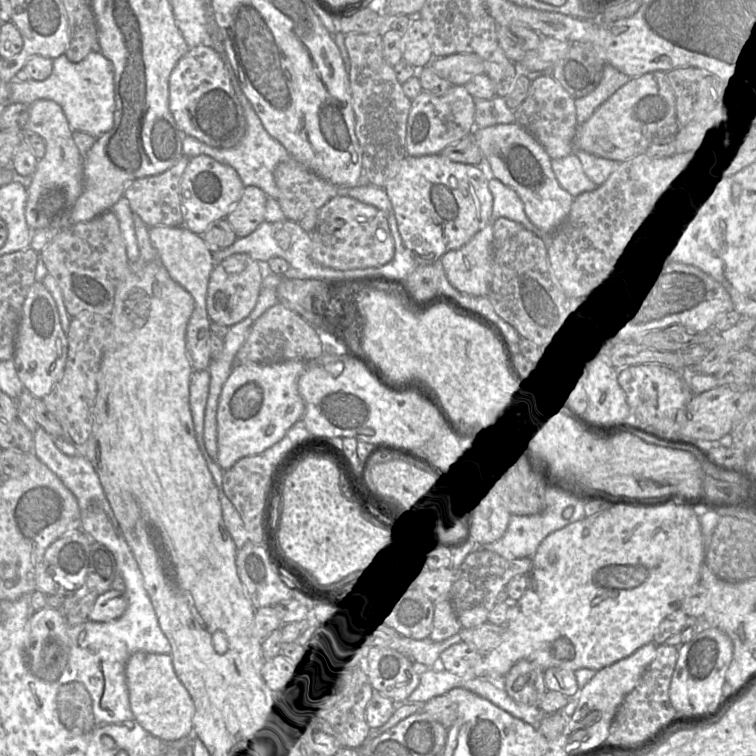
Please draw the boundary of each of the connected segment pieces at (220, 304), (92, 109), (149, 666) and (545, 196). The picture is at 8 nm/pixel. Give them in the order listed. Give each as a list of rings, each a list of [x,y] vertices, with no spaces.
[[[244,253],[231,255],[216,264],[207,292],[207,312],[211,322],[231,327],[246,319],[257,303],[266,272],[265,265]]]
[[[99,42],[92,45],[92,51],[80,62],[72,63],[65,54],[53,59],[52,73],[43,81],[30,77],[24,70],[19,70],[9,83],[8,103],[31,104],[35,100],[55,101],[63,110],[73,131],[88,133],[99,138],[114,125],[114,67],[99,50]]]
[[[136,652],[127,661],[125,675],[131,711],[149,734],[164,742],[193,736],[195,704],[174,671],[171,654]]]
[[[517,123],[475,128],[472,133],[495,179],[516,192],[529,220],[542,232],[554,232],[570,212],[574,197],[558,183],[543,146]]]

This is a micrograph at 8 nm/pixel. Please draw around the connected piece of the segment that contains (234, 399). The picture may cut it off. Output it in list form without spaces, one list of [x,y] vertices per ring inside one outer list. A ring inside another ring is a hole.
[[[307,362],[234,365],[222,388],[217,410],[218,465],[223,470],[229,470],[244,457],[263,454],[303,418],[305,404],[298,391],[298,380]]]

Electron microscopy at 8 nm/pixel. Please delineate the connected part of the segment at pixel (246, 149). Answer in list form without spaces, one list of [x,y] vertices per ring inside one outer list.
[[[212,15],[209,16],[208,41],[210,42],[210,46],[212,46],[220,54],[225,63],[234,91],[243,109],[244,117],[246,120],[246,131],[243,138],[236,146],[226,149],[211,147],[192,136],[183,135],[182,154],[189,158],[200,154],[205,154],[220,163],[227,164],[236,170],[244,186],[257,186],[262,189],[268,197],[277,199],[278,188],[274,180],[273,171],[280,162],[288,160],[291,158],[291,156],[285,147],[272,136],[270,136],[269,133],[265,130],[251,103],[241,90],[234,75],[234,70],[232,71],[228,56],[225,52],[225,47],[222,42],[222,36],[219,27]]]

